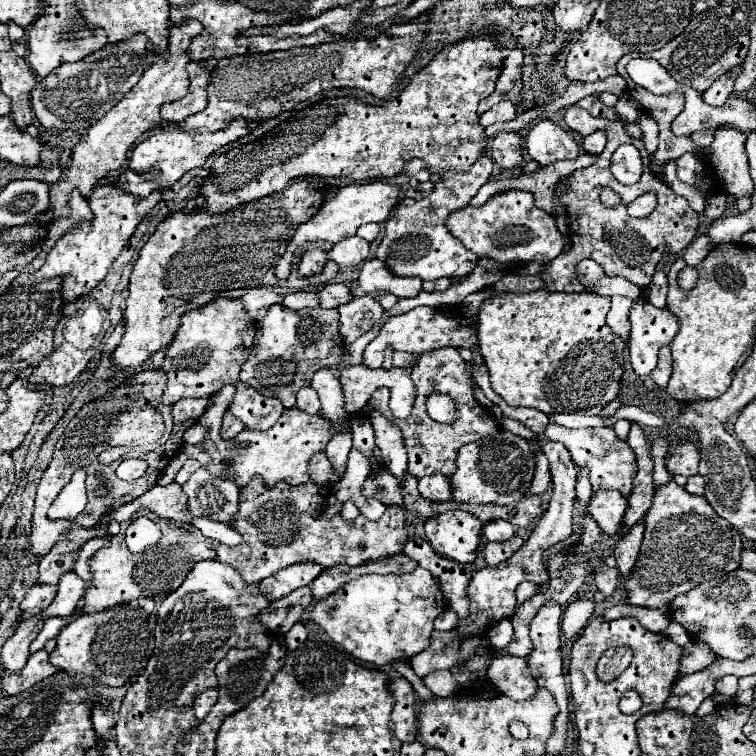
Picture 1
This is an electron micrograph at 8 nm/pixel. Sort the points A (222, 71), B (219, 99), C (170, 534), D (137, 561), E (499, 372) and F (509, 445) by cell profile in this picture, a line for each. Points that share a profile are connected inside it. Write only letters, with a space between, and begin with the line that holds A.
A B
C D
E
F

